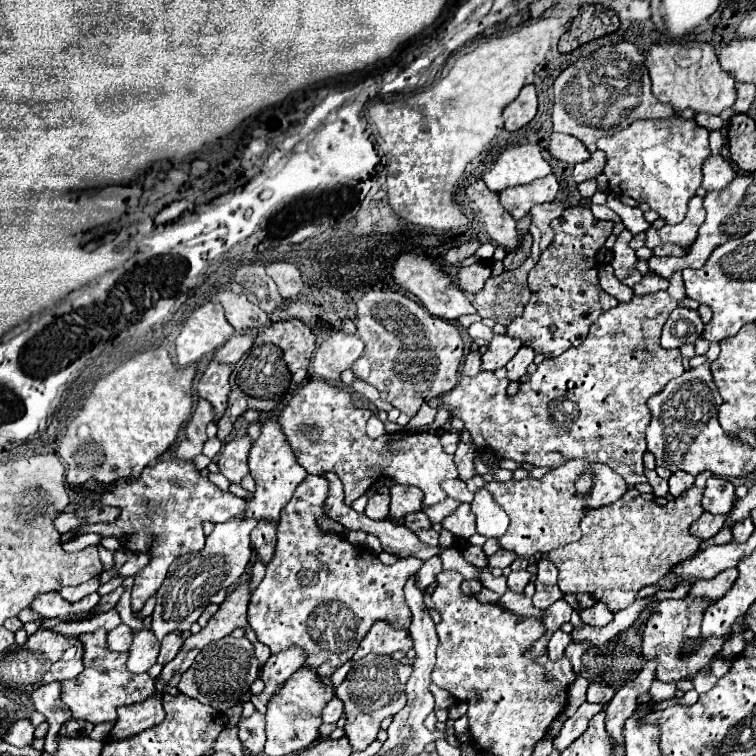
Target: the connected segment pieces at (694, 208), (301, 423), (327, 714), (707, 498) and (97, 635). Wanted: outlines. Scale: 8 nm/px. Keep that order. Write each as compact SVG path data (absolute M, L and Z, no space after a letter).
M694 196L692 200L690 200L690 206L688 206L688 214L686 214L686 218L680 222L680 224L676 224L676 226L664 226L664 228L660 228L660 230L656 230L656 228L650 228L648 232L646 232L646 246L648 248L656 248L658 244L666 244L666 242L672 242L672 244L678 244L678 246L682 246L686 252L688 252L688 248L692 246L692 242L694 242L694 238L696 238L696 232L698 232L698 228L700 228L700 224L704 222L704 218L706 218L706 212L704 212L704 206L702 206L702 198L698 198L698 196Z
M310 380L308 384L300 386L294 396L290 398L290 402L284 406L282 414L280 414L280 426L288 438L288 442L292 444L292 450L296 452L298 464L302 468L306 468L308 474L320 474L320 472L336 472L338 478L344 484L344 492L346 492L346 504L352 506L352 502L356 498L360 498L370 484L380 478L396 478L398 484L410 484L416 486L424 492L424 506L432 506L440 500L446 498L444 490L440 488L440 484L448 478L456 478L458 470L454 464L454 456L446 454L438 436L436 434L410 434L410 432L386 433L377 439L370 439L366 434L366 422L370 418L370 410L364 408L356 408L352 404L352 396L348 390L344 388L336 388L326 384L324 380Z
M334 696L334 698L328 702L328 706L324 708L324 712L322 712L322 720L324 720L326 724L334 724L334 722L340 720L342 712L344 712L344 704L342 704L342 700L338 700L338 698Z
M712 476L706 484L702 506L712 514L728 514L734 502L734 486L726 478Z
M98 628L96 632L80 634L78 640L84 646L84 672L74 680L60 684L62 700L70 706L72 718L88 720L92 724L116 720L116 708L136 702L144 702L154 694L154 680L148 674L130 674L126 670L128 652L112 652L106 644L106 630Z

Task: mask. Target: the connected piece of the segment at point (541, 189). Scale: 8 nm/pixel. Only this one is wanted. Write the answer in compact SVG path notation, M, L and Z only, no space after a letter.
M554 174L538 178L536 182L522 184L522 186L510 186L500 192L500 202L508 214L512 214L516 220L524 218L532 206L552 202L558 194L558 180Z

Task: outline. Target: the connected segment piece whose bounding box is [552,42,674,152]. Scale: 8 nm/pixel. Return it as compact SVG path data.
M630 42L602 46L590 56L568 66L554 82L554 132L576 136L588 148L588 152L596 152L598 138L624 130L634 120L670 116L674 116L672 106L660 104L652 96L648 70L642 66L642 52Z

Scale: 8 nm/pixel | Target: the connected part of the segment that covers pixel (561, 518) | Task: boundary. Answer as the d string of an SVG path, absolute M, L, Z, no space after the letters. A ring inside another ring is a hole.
M578 458L578 460L564 462L560 468L548 472L546 476L542 476L538 480L536 478L508 480L508 482L494 480L494 482L486 484L486 490L494 496L494 500L512 518L508 532L500 538L502 548L516 552L520 558L530 558L530 556L536 556L538 552L548 554L550 550L578 542L582 538L580 520L584 518L586 510L614 504L616 500L620 500L626 494L628 484L622 480L622 476L618 476L606 464L588 462L588 460ZM584 472L594 474L594 484L586 498L578 498L574 482Z

